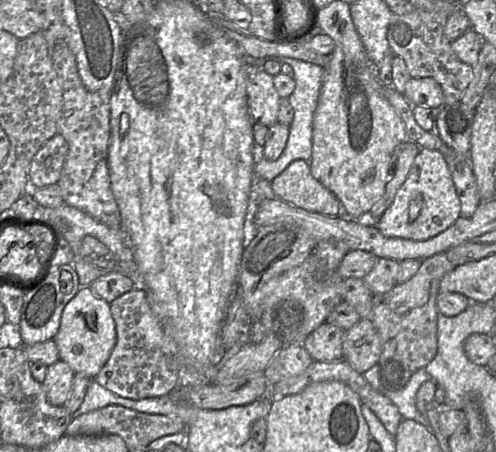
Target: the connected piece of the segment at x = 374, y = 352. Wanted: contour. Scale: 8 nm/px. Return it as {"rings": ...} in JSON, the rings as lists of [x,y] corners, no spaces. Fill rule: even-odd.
{"rings":[[[361,319],[345,331],[343,360],[354,370],[363,374],[372,368],[381,355],[381,339],[371,320]]]}

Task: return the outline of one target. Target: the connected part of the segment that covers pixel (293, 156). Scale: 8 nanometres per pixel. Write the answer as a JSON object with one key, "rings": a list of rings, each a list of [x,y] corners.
{"rings":[[[271,56],[272,60],[287,63],[293,69],[293,79],[295,80],[295,89],[287,98],[294,111],[292,123],[289,125],[289,136],[284,151],[275,161],[269,161],[264,158],[262,148],[256,146],[255,151],[255,175],[269,181],[270,183],[280,175],[292,162],[296,160],[305,160],[309,162],[312,156],[312,133],[313,116],[317,107],[320,89],[322,86],[324,68],[315,64],[304,62],[293,58],[279,58]]]}

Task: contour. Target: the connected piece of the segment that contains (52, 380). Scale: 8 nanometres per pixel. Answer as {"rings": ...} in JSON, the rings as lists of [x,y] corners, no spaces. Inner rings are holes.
{"rings":[[[61,360],[49,365],[41,383],[47,401],[53,406],[63,406],[73,383],[75,372]]]}

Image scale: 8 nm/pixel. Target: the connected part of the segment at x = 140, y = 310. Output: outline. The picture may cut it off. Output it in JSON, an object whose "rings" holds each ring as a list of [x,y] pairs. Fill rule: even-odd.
{"rings":[[[133,289],[124,293],[110,303],[110,310],[116,327],[116,343],[109,359],[95,376],[95,382],[132,400],[164,396],[176,389],[182,374],[176,348],[152,312],[145,292]]]}

